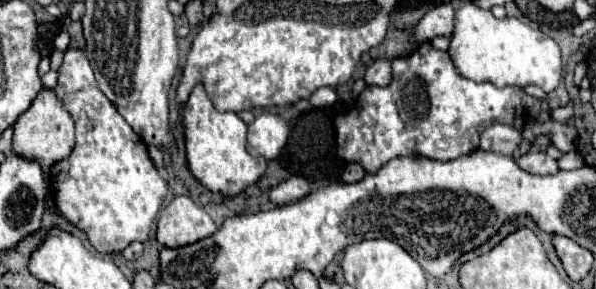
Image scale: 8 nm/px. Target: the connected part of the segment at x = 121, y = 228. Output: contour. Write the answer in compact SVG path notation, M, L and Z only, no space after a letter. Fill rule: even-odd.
M66 49L64 61L58 69L58 85L54 87L54 93L76 123L76 147L72 155L56 163L50 171L50 185L56 207L74 227L88 235L88 241L98 253L116 253L128 247L132 241L146 241L152 223L156 221L158 209L162 207L164 197L168 193L168 185L154 169L146 143L132 131L132 127L122 119L122 115L118 115L114 103L110 103L106 95L102 95L84 51ZM90 121L94 121L94 129L88 127Z

